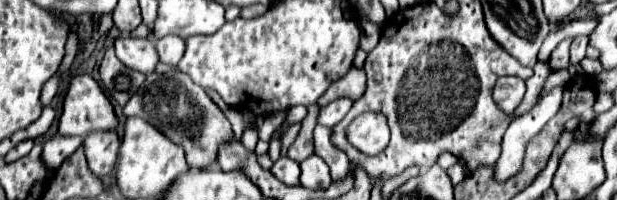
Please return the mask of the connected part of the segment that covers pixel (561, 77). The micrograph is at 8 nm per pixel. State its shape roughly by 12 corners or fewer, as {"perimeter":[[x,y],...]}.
{"perimeter":[[557,70],[549,76],[543,94],[557,84],[569,84],[571,74],[567,70]]}

